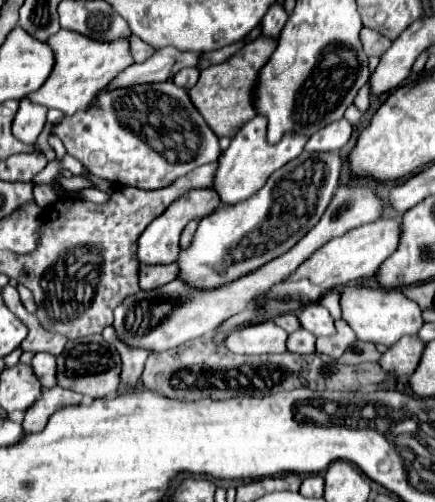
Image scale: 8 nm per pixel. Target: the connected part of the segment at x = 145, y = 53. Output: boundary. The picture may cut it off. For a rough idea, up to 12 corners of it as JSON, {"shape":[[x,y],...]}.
{"shape":[[139,37],[131,39],[135,63],[143,63],[155,53]]}

